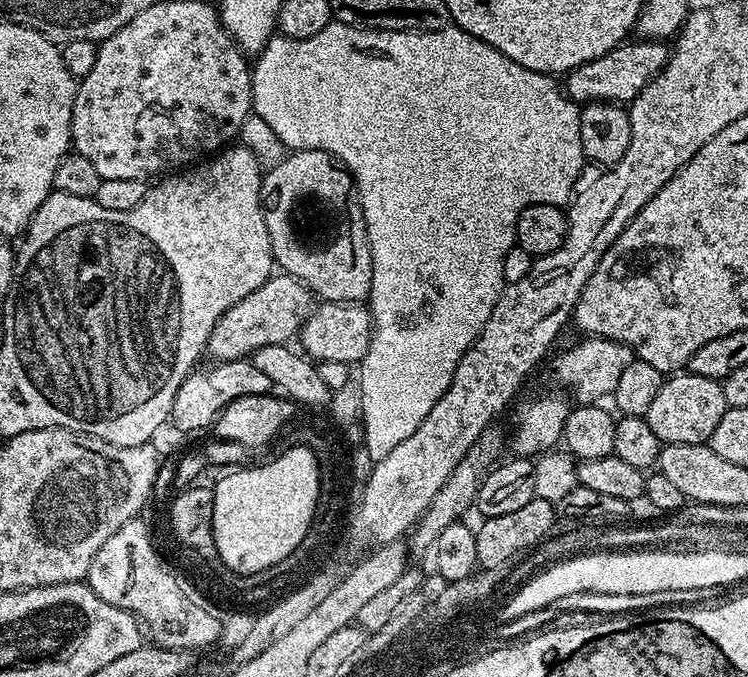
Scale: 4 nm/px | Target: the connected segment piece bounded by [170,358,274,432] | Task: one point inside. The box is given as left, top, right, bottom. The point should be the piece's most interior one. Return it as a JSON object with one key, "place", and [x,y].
{"place":[204,393]}

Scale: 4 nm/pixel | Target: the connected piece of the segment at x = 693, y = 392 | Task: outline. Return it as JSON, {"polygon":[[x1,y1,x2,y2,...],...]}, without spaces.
{"polygon":[[684,370,665,379,662,390,658,390,654,402,650,402,646,419,661,445,706,444,711,441,714,430,718,430,718,422,722,422,728,409,719,380,702,378]]}

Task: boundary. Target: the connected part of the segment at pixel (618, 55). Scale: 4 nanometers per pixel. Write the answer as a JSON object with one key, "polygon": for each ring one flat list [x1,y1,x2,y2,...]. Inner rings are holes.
{"polygon":[[633,39,602,54,602,58,594,58,582,66,573,68,563,77,562,87,568,97,581,106,593,102,627,105,666,66,669,51,669,45,658,40]]}

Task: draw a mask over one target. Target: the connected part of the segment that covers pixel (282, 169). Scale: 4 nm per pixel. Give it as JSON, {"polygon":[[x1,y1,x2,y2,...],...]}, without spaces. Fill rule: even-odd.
{"polygon":[[296,150,285,155,281,164,273,164,263,173,260,185,260,203,264,209,264,221,266,230,270,234,270,246,272,247,272,259,277,265,280,264,287,275,298,278,315,294,321,301,333,304,359,304,367,301,372,295,372,255,368,245,368,235,364,233,364,216,360,213,360,201,354,191,352,183,352,173,341,164,337,156,322,150,306,150,305,152]]}

